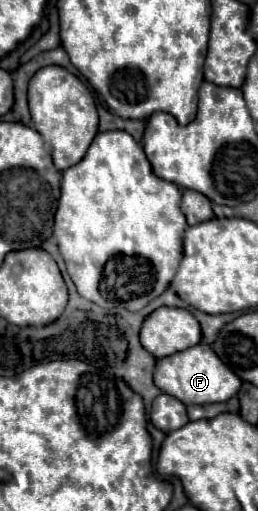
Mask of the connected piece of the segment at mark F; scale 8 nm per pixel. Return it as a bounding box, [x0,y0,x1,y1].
[155,342,241,406]

